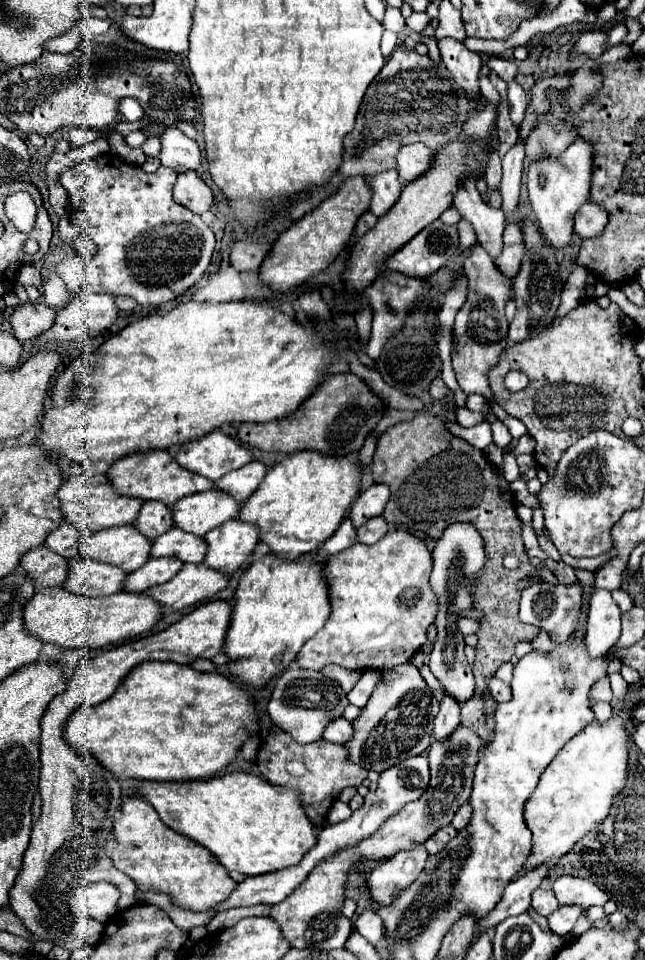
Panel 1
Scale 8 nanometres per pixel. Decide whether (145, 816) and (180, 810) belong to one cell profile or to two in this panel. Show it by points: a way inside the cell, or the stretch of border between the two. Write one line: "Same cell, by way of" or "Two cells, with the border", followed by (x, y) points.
Two cells, with the border (137, 796), (143, 797), (151, 806), (154, 806), (159, 818), (171, 830), (175, 830), (175, 832), (182, 834), (185, 838)

